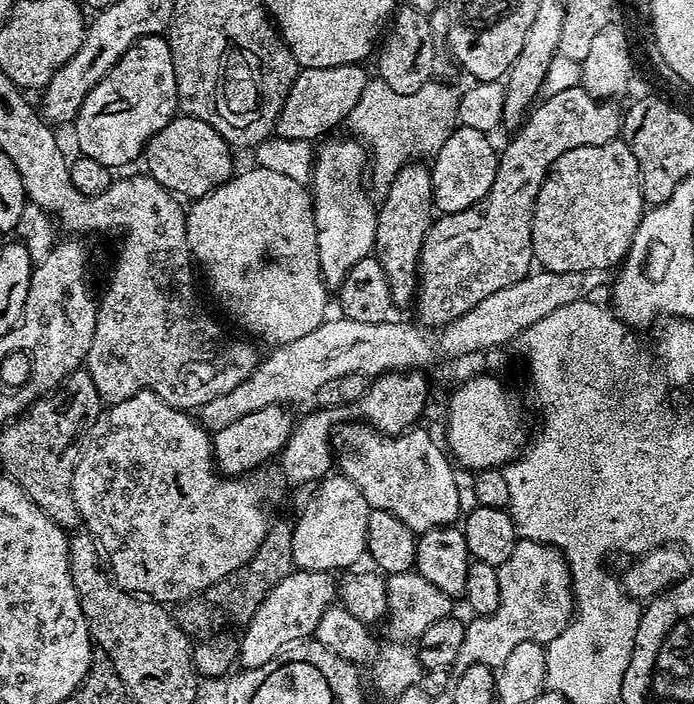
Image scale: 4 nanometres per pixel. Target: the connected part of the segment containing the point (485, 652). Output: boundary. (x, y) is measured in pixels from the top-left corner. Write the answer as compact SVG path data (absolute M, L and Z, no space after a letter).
M517 539L514 554L499 564L496 573L500 587L500 608L489 616L476 616L472 621L467 621L466 638L462 642L462 650L458 650L454 665L457 673L475 664L499 669L520 643L537 640L539 644L547 645L548 641L558 638L558 634L562 634L562 630L566 630L572 621L572 571L560 549L537 540Z

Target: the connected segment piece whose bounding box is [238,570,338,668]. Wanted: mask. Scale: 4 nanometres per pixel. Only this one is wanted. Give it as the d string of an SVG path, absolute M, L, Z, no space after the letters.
M293 570L274 590L266 594L266 598L256 607L256 613L248 619L246 627L243 629L244 637L241 635L238 640L238 660L244 668L254 668L262 666L263 663L270 662L276 655L282 653L284 649L292 644L300 644L306 641L315 633L318 622L338 600L338 580L331 572L302 572Z

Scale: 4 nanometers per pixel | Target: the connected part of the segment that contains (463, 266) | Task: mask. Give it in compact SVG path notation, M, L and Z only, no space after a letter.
M582 86L559 91L553 97L541 99L515 129L512 141L499 153L494 174L494 186L474 206L457 212L445 212L432 221L430 230L422 242L420 270L416 285L414 309L419 319L428 326L443 326L462 318L482 298L490 298L494 290L514 286L526 278L534 268L532 254L532 215L538 198L538 190L545 176L552 171L552 164L566 150L574 150L587 144L605 144L621 135L619 103L608 98L592 96Z

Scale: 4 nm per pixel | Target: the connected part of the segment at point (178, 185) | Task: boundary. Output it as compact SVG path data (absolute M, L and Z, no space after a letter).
M177 114L172 117L165 128L158 130L158 134L154 134L148 139L148 145L142 153L142 160L143 163L148 163L147 175L153 176L169 192L179 194L181 197L199 198L209 196L213 190L220 188L227 180L232 179L234 175L232 152L233 149L222 138L222 134L218 134L218 130L214 130L214 126L206 126L206 122L193 116Z

